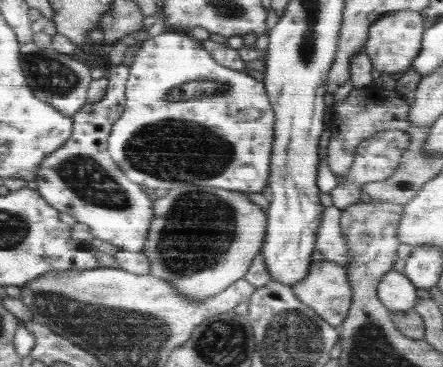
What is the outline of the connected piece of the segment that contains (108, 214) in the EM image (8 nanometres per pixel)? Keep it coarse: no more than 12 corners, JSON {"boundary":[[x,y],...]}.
{"boundary":[[130,67],[39,170],[47,202],[116,249],[142,253],[153,201],[109,152]]}

